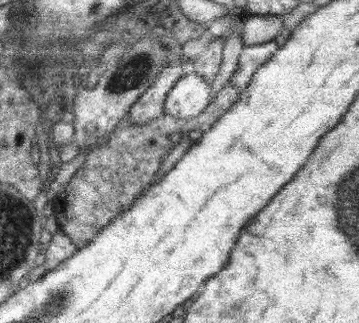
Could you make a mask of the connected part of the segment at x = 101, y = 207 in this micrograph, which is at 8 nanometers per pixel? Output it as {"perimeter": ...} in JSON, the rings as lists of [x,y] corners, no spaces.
{"perimeter":[[[228,82],[202,113],[192,117],[176,117],[163,111],[150,122],[138,125],[132,124],[130,116],[126,114],[109,135],[106,144],[102,143],[88,153],[84,164],[74,173],[63,193],[52,201],[59,229],[68,235],[76,248],[90,242],[112,218],[128,210],[139,194],[154,181],[154,175],[173,147],[170,135],[210,131],[216,120],[238,101],[239,92],[232,82]]]}

